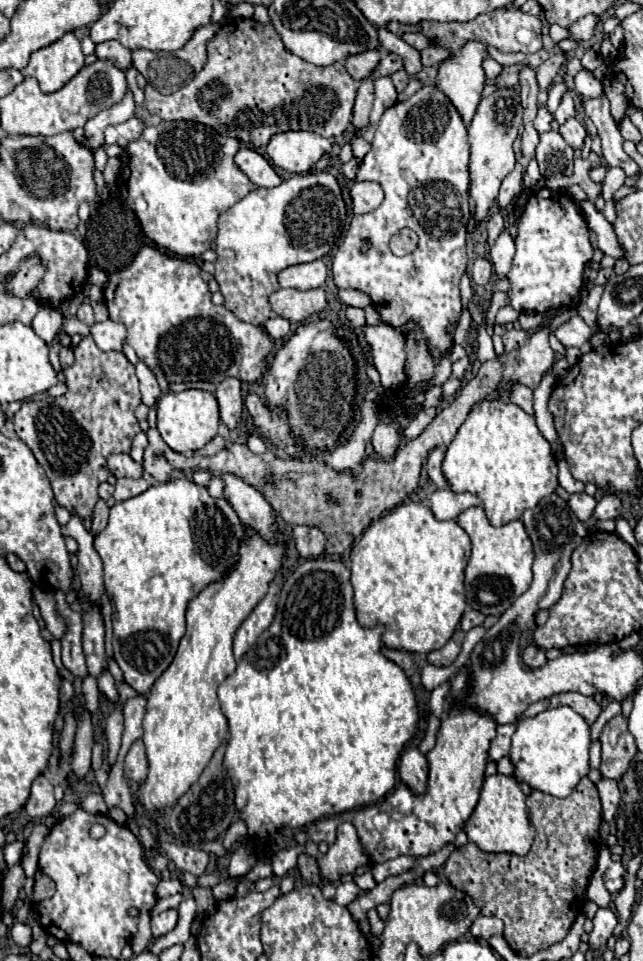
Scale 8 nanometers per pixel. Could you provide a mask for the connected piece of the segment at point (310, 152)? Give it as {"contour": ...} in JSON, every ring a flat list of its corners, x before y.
{"contour":[[282,132,272,136,266,146,272,162,292,174,304,174,320,160,322,154,330,152,330,140,322,138,316,132]]}

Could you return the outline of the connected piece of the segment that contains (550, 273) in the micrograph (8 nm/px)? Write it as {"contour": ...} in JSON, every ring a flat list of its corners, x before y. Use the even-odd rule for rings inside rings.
{"contour":[[556,190,536,192,518,222,516,256,508,280,512,288,508,292,510,306,518,312,548,312,560,306,574,306,584,286,582,272,586,262,592,260,592,244,588,240,588,228,574,200]]}

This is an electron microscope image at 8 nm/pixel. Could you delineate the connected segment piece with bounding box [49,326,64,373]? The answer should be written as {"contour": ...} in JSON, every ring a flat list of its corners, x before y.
{"contour":[[61,326,59,331,55,335,52,346,49,350,49,360,56,373,62,370,61,364,59,361,59,352,62,349,62,345,60,344,59,340,62,338,63,333,64,333,64,327]]}

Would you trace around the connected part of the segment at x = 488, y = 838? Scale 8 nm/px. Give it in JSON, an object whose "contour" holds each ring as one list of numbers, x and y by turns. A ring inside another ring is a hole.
{"contour":[[504,774,488,776,484,780,480,800,472,816,464,824,464,832,468,834,468,840,474,842,484,852,512,852,524,856,530,850,536,834,524,800,526,796,520,790,518,780,514,776,504,776]]}

